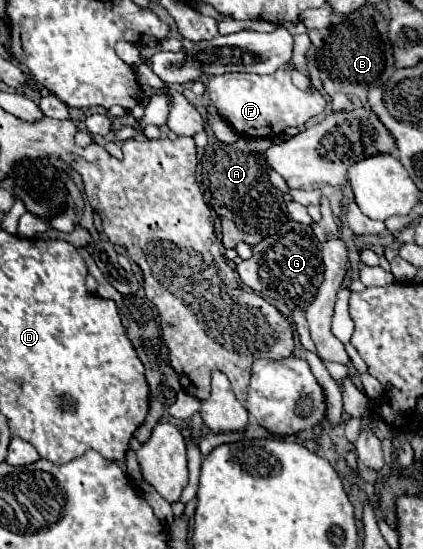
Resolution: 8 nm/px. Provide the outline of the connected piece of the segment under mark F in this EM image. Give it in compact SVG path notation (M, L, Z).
M276 70L274 74L260 76L248 72L230 72L210 76L208 82L210 102L218 108L218 114L244 136L278 136L290 126L302 126L326 108L326 98L318 88L300 90L292 84L288 70Z

